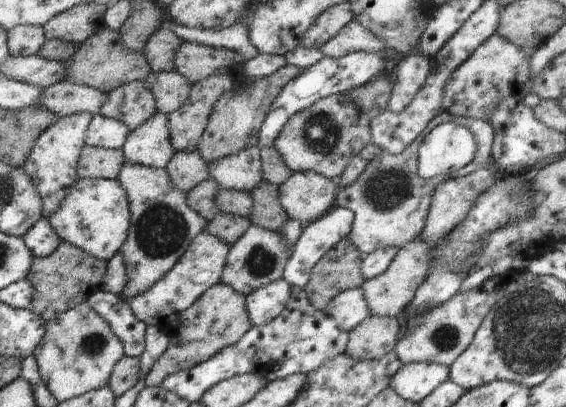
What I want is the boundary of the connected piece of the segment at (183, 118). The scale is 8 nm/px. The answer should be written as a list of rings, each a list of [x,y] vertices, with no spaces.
[[[212,75],[192,84],[186,102],[167,115],[171,145],[175,151],[197,150],[214,103],[232,88],[228,75]]]

